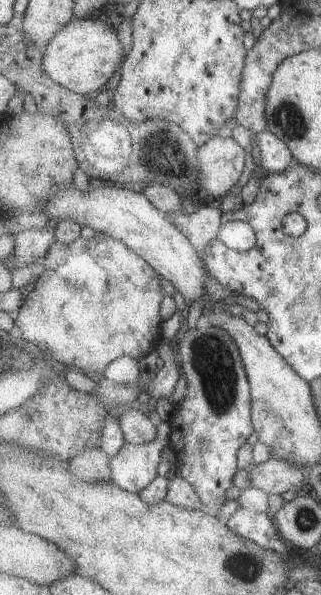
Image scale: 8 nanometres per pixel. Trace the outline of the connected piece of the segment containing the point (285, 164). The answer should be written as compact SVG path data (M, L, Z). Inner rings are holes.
M267 129L258 133L256 143L261 158L259 169L264 174L286 171L292 163L296 162L288 144Z

